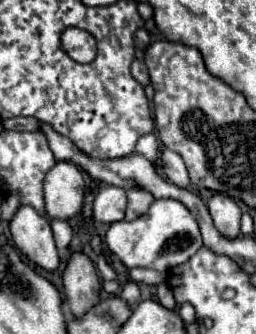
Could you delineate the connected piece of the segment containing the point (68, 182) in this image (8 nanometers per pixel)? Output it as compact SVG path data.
M57 162L45 176L43 184L47 216L69 220L83 208L85 180L77 164Z

